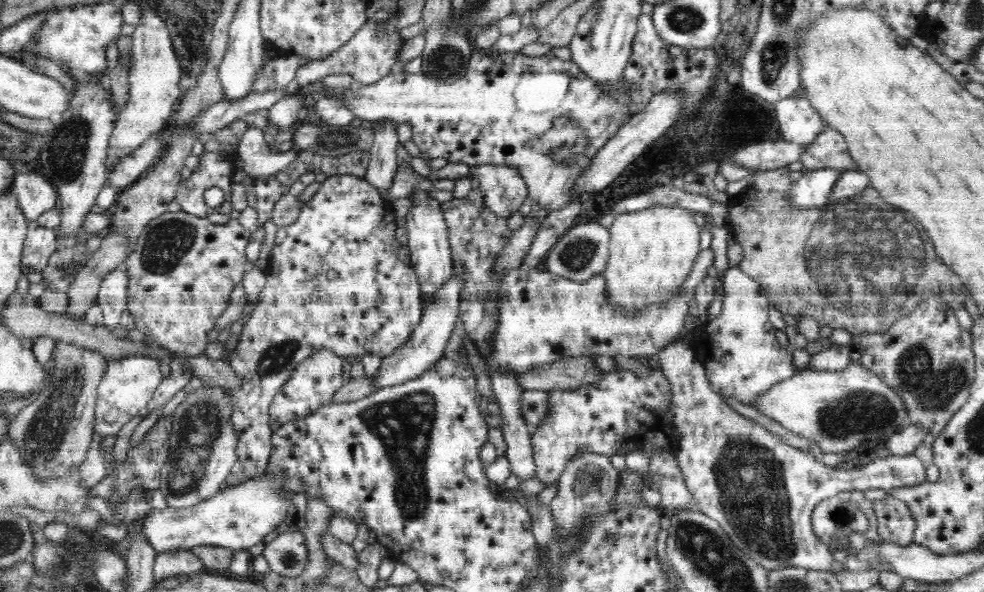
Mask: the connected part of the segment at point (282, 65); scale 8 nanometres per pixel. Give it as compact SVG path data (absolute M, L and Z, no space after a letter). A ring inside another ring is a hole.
M281 56L275 60L269 60L259 73L256 82L252 84L252 93L269 91L272 89L286 88L297 76L300 68L308 64L309 59L306 56Z

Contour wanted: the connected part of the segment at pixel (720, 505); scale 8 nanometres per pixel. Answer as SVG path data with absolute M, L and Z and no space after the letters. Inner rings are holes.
M686 333L670 342L668 346L664 346L656 355L670 385L672 395L670 411L674 415L674 426L682 437L676 456L687 489L693 494L693 498L698 500L701 512L716 520L731 538L732 543L767 571L789 566L831 573L846 571L844 559L832 553L829 546L823 544L813 532L811 518L814 507L822 500L838 495L839 492L853 490L863 492L869 488L917 487L927 480L926 468L914 453L905 456L877 457L864 466L840 470L818 462L811 451L803 452L794 446L784 444L779 436L768 432L760 424L744 418L729 408L721 396L712 392L706 371L697 359L696 347Z

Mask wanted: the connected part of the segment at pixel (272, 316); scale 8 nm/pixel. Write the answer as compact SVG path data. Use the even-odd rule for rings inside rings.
M338 175L333 177L321 177L320 188L310 202L304 203L298 219L293 224L278 227L274 243L271 250L271 259L266 267L266 286L262 288L262 292L258 294L258 302L247 323L241 331L241 338L235 347L235 350L229 357L232 369L236 371L236 375L240 377L240 386L234 390L228 390L231 396L231 404L233 412L231 417L232 425L235 427L236 433L239 435L239 442L236 449L236 455L244 468L245 480L252 478L260 478L269 468L269 460L272 452L272 428L270 428L270 406L274 396L278 391L285 389L287 380L292 376L296 367L302 366L302 362L312 356L316 351L332 351L340 357L348 359L358 359L367 354L376 354L378 356L387 357L408 342L411 334L416 326L419 325L423 314L423 306L421 305L420 285L414 271L408 272L408 265L402 264L398 258L400 243L396 239L397 228L386 228L386 224L390 224L394 220L394 212L391 203L380 197L379 190L374 188L366 179L355 177L352 175Z

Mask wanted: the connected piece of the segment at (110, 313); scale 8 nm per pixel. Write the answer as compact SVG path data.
M123 267L104 276L97 294L97 304L102 308L103 324L112 330L119 325L122 312L127 310L129 276Z

